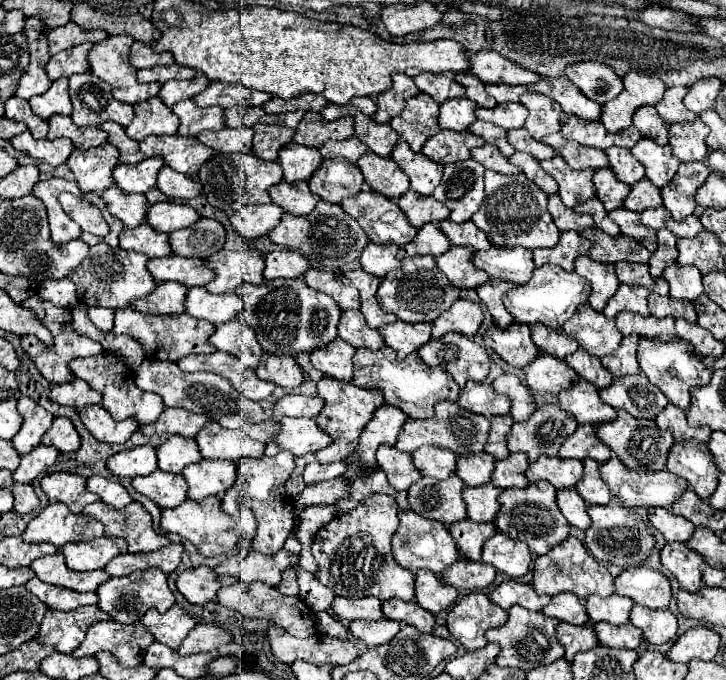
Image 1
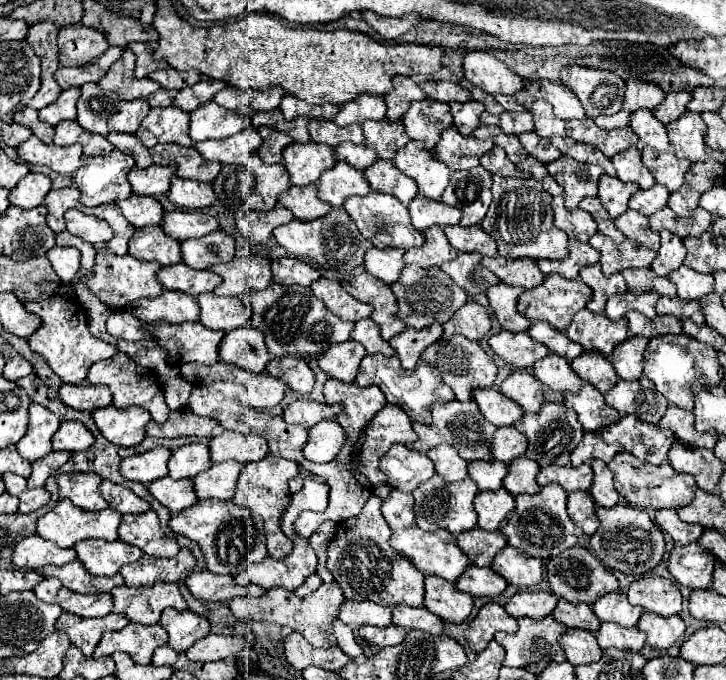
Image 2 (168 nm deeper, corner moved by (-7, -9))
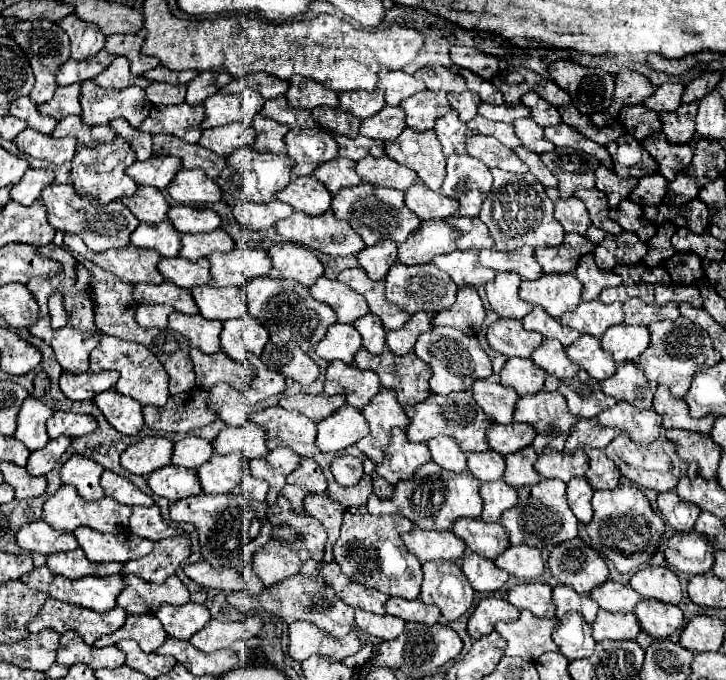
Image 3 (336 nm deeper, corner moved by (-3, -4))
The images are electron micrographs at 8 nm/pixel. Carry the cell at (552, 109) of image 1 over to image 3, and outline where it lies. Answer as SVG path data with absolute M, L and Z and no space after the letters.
M527 93L527 95L523 95L521 103L531 109L531 119L533 119L539 127L561 125L557 107L551 107L551 105L549 105L545 99L541 99L537 93Z

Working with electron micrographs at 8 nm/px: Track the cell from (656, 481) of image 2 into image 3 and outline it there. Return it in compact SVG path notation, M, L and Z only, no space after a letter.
M619 433L619 435L611 441L611 445L605 449L605 453L607 453L607 457L609 457L611 461L615 461L615 467L619 469L619 473L621 473L631 485L641 487L641 491L647 491L647 489L657 491L657 493L673 491L673 489L677 487L677 483L679 483L681 477L689 477L689 479L691 479L691 475L697 475L697 464L685 463L683 459L679 459L677 453L675 453L675 449L673 449L673 445L671 445L667 439L663 439L663 437L659 437L659 439L651 445L651 449L639 449L639 447L635 447L635 445L629 441L629 437L625 437L625 433Z

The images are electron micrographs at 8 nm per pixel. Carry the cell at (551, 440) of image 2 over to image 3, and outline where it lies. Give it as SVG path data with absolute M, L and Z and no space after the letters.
M539 391L537 395L525 395L515 407L517 423L531 423L537 431L531 447L541 455L547 447L563 451L563 445L573 431L577 417L567 411L565 399L555 391Z

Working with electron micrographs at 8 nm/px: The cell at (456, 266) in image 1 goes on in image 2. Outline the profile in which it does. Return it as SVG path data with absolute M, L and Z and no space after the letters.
M459 254L455 260L449 260L447 264L441 264L441 270L449 274L459 286L465 288L469 296L485 292L491 284L497 284L499 278L481 266L481 254Z

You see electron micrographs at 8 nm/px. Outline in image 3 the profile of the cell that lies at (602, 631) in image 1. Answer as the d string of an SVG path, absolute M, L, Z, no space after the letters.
M599 611L593 627L593 639L601 643L603 639L635 639L639 635L639 623L633 613L609 613Z

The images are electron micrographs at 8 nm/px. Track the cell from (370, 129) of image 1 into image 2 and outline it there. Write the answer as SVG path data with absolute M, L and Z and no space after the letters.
M367 120L363 124L363 134L365 134L365 146L373 148L377 156L385 160L393 160L395 152L409 142L409 136L405 134L401 122Z

